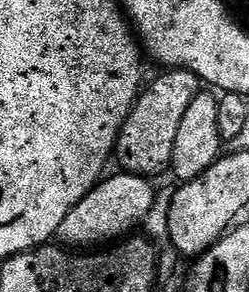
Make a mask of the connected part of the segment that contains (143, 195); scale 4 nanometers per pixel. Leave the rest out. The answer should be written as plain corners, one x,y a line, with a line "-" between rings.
120,171
117,174
117,177
105,176
95,189
91,189
72,208
70,215
62,219
58,234
61,246
104,247
109,243
119,242
136,231
131,231
131,229
138,228
151,215
152,208
156,205
156,193
152,190
153,182
149,178
139,177
132,173

